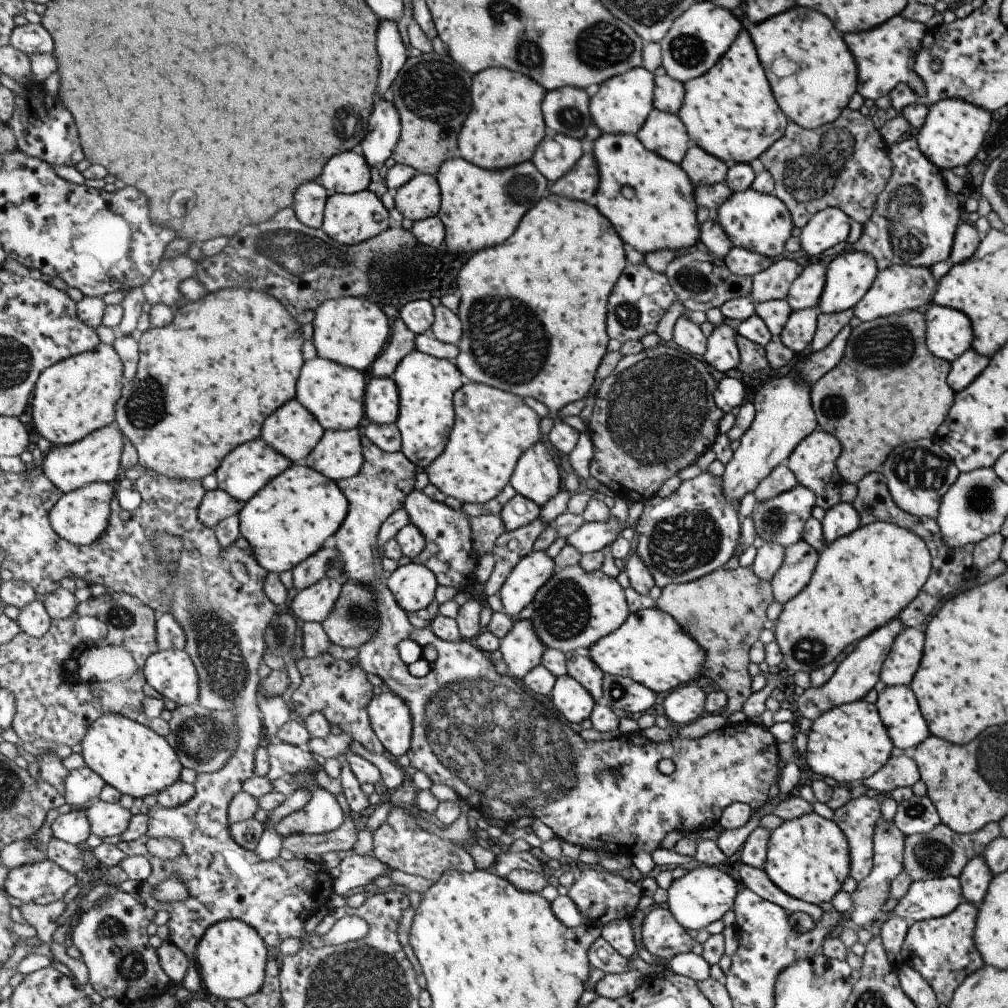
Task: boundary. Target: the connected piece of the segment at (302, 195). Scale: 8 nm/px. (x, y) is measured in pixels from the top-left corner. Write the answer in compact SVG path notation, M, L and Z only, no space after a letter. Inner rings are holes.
M311 181L301 186L293 204L297 218L308 227L322 229L328 198L328 190L319 181Z

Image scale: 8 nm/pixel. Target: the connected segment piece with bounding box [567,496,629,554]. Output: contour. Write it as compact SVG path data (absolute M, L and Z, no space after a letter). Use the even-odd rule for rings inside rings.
M615 496L614 505L606 521L585 522L575 534L567 539L567 544L575 547L581 554L594 553L610 547L625 530L629 522L629 506L625 500Z

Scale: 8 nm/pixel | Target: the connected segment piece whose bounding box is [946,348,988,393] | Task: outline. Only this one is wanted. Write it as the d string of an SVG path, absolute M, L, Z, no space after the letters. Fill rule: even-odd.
M972 348L960 354L950 362L950 369L946 376L947 386L954 392L969 386L987 366L988 358L977 354Z

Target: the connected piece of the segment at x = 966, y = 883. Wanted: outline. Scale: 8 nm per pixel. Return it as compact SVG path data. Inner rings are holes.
M983 855L970 858L958 876L963 901L978 906L985 896L992 872Z

